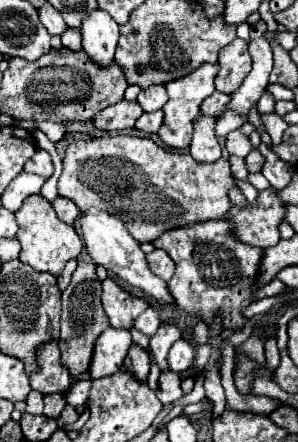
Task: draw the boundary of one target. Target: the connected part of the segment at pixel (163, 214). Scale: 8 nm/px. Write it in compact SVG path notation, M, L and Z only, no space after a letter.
M116 134L70 142L58 180L58 194L70 198L80 210L108 210L122 218L138 242L152 242L170 228L220 220L230 206L228 190L232 186L234 180L226 158L202 164L190 154L168 152L150 138Z

